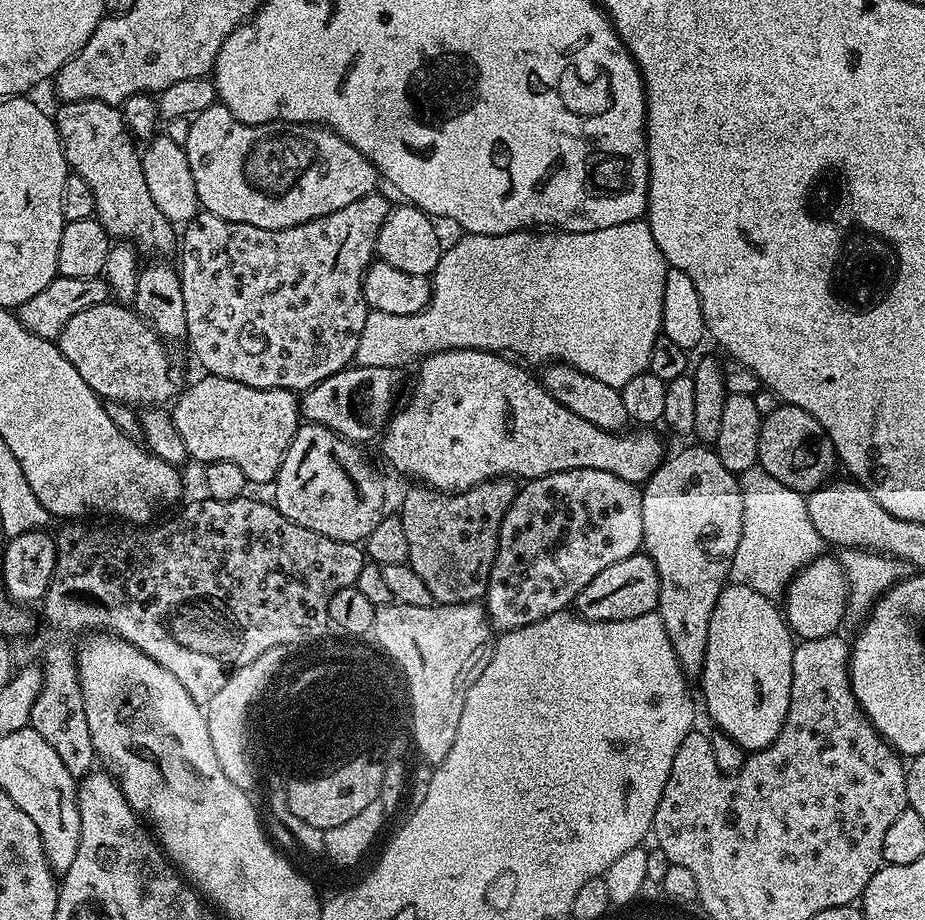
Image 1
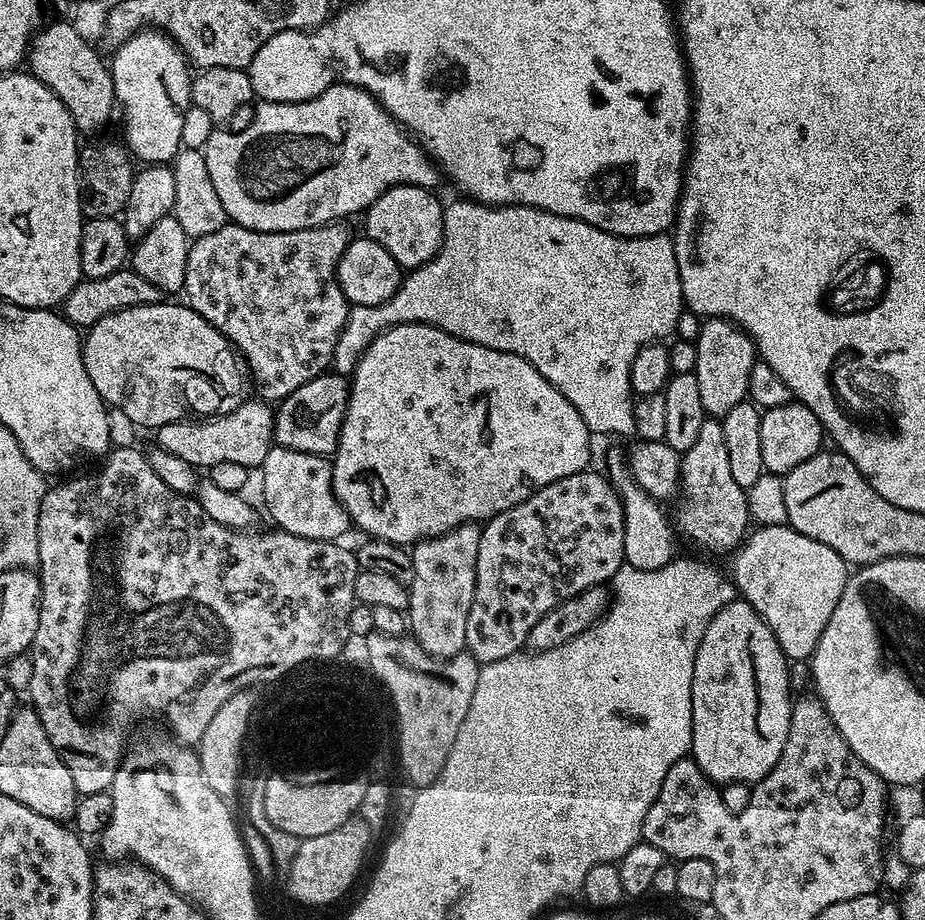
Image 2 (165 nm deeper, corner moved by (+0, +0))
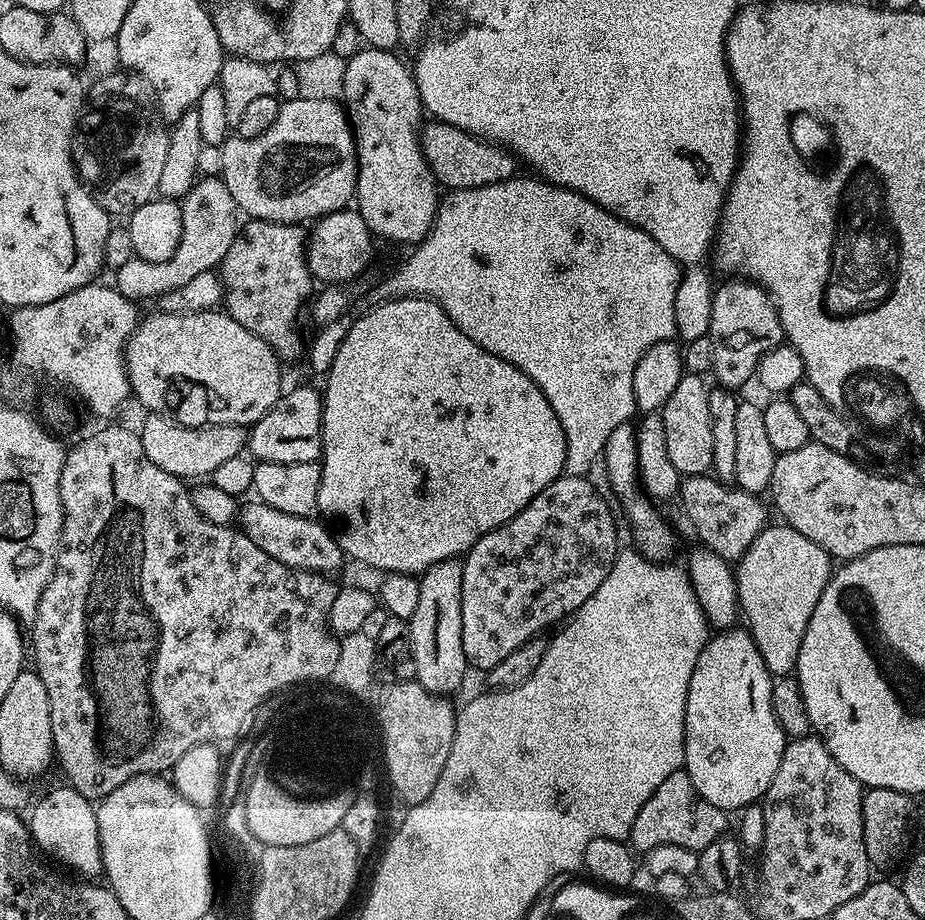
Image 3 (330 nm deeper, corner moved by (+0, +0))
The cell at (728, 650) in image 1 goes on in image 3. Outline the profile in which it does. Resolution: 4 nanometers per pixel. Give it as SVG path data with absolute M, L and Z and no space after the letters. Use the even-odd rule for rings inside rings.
M740 626L717 631L698 654L694 674L690 674L684 719L683 771L687 772L690 782L694 782L694 790L725 814L763 801L774 774L778 774L786 735L772 705L772 683L774 677L766 662L762 662L762 654L758 652L752 633Z

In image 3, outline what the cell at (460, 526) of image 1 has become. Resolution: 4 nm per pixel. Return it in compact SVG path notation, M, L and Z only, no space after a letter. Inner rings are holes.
M459 559L443 560L430 566L419 577L418 607L408 621L410 642L414 646L414 666L416 667L417 684L430 690L435 696L448 696L460 688L464 680L464 671L469 671L470 665L462 650L462 574L463 563Z

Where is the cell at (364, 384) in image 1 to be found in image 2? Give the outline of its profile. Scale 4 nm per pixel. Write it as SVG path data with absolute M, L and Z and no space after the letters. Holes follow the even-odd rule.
M325 374L298 386L294 394L279 401L274 415L274 440L279 447L315 456L331 457L338 446L342 422L348 405L349 381L335 374Z

